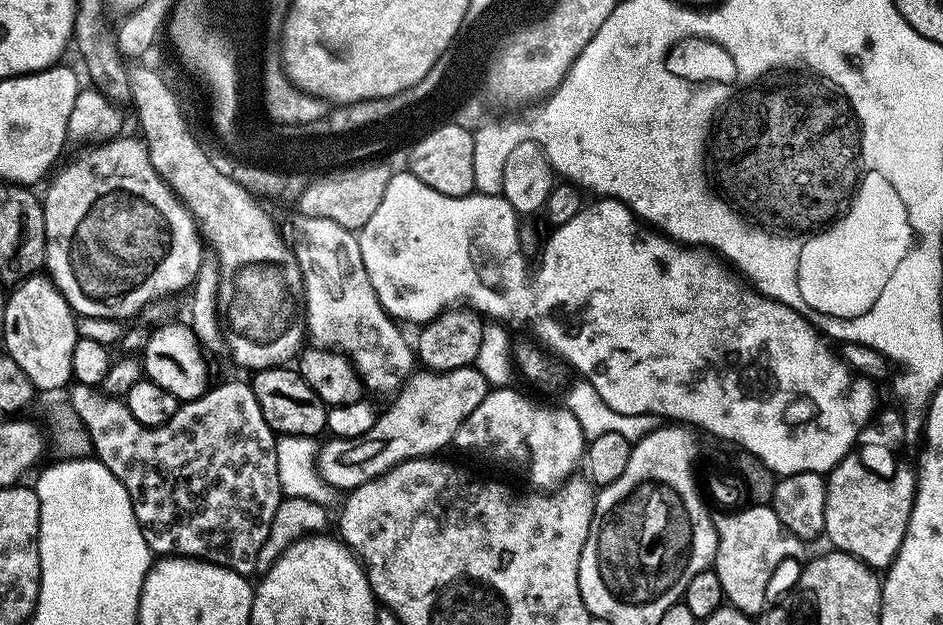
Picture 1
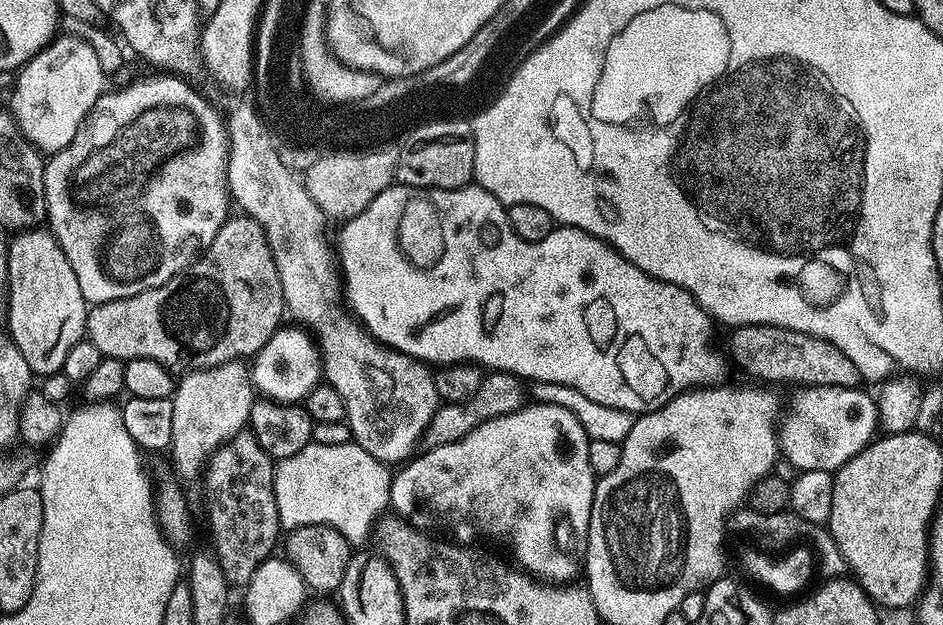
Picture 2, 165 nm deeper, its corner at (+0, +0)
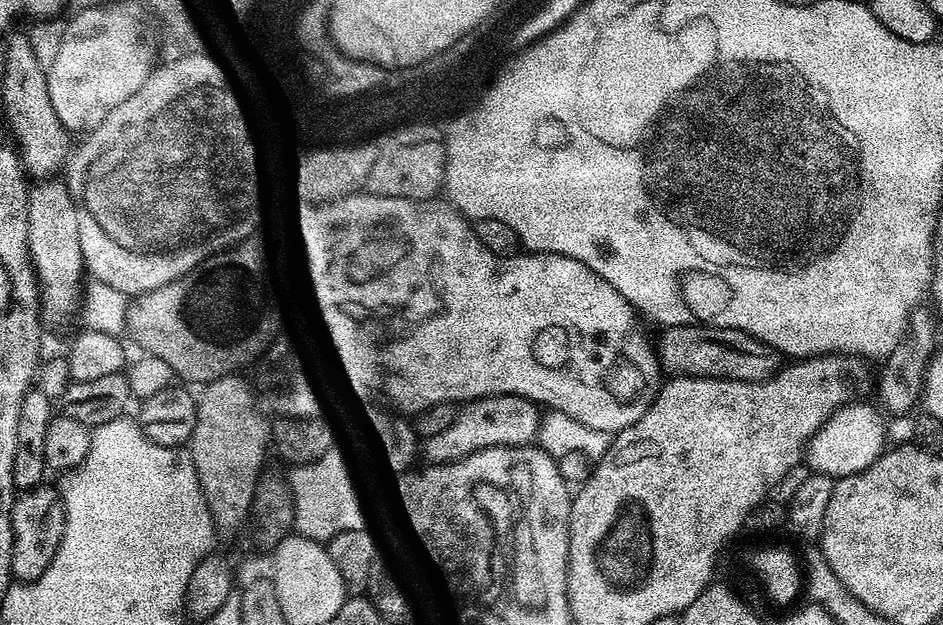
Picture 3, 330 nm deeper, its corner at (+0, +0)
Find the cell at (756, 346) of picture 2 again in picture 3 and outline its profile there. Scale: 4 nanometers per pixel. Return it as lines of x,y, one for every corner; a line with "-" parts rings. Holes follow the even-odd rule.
677,322
665,327
664,337
658,343
658,355
663,367
672,371
672,374
682,376
721,376
723,380
767,380
773,372
777,371
777,357
770,351
768,344
758,338
754,338
748,332
737,328
719,328
713,324
699,322

